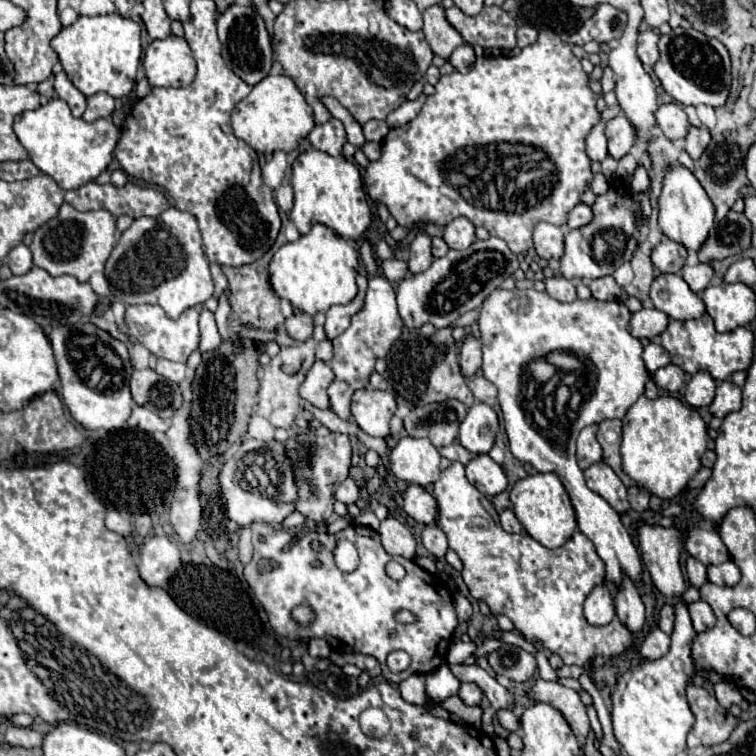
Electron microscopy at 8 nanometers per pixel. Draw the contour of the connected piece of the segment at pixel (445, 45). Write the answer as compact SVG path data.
M441 5L429 7L427 11L423 11L423 21L423 33L431 51L443 59L449 59L453 49L463 43L463 37L461 33L457 33L457 29L453 29L453 25L449 25L445 9Z

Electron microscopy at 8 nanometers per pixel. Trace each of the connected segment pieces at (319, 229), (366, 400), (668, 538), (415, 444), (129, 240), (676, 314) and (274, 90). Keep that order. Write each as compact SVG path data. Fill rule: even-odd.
M317 223L311 227L311 231L307 235L301 235L293 243L285 243L273 255L273 259L269 263L269 275L271 275L273 289L281 299L291 301L291 305L295 309L299 309L307 315L315 315L319 311L323 311L323 313L329 311L329 307L333 307L333 305L345 305L357 295L357 285L355 285L357 265L359 265L359 253L343 237L339 237L333 229Z
M361 389L351 401L353 417L357 425L371 437L387 437L389 421L397 409L395 397L387 391Z
M645 525L639 533L639 543L643 551L643 563L647 571L651 573L651 579L655 587L669 599L683 595L683 575L679 571L679 553L681 553L681 533L675 527L657 527L657 525Z
M403 437L391 451L391 471L397 479L415 483L415 485L429 485L439 479L439 461L441 455L433 447L433 443L415 437Z
M175 207L159 217L139 217L121 233L117 247L105 263L105 275L113 295L125 305L161 305L169 319L177 319L185 309L205 303L213 295L209 261L203 251L201 233L191 213Z
M659 275L651 285L653 305L671 319L697 319L705 313L705 303L695 295L681 275Z
M267 75L263 81L259 81L249 97L233 109L231 123L235 137L263 155L271 155L273 151L289 153L297 149L299 141L305 139L315 127L313 109L297 89L295 81L287 75Z

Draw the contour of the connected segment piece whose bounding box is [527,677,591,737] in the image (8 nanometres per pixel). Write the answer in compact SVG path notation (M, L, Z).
M539 677L527 691L527 697L531 701L539 701L539 703L547 703L547 705L555 707L565 717L565 721L569 723L569 727L575 735L587 737L587 733L591 729L589 717L587 717L587 707L581 703L577 691Z

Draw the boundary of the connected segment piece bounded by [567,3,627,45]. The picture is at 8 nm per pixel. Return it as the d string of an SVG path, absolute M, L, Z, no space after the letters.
M607 3L599 5L595 15L583 23L583 27L571 35L567 41L571 45L583 45L587 41L597 41L597 43L609 43L611 39L619 39L625 31L627 17L621 9L615 9Z

